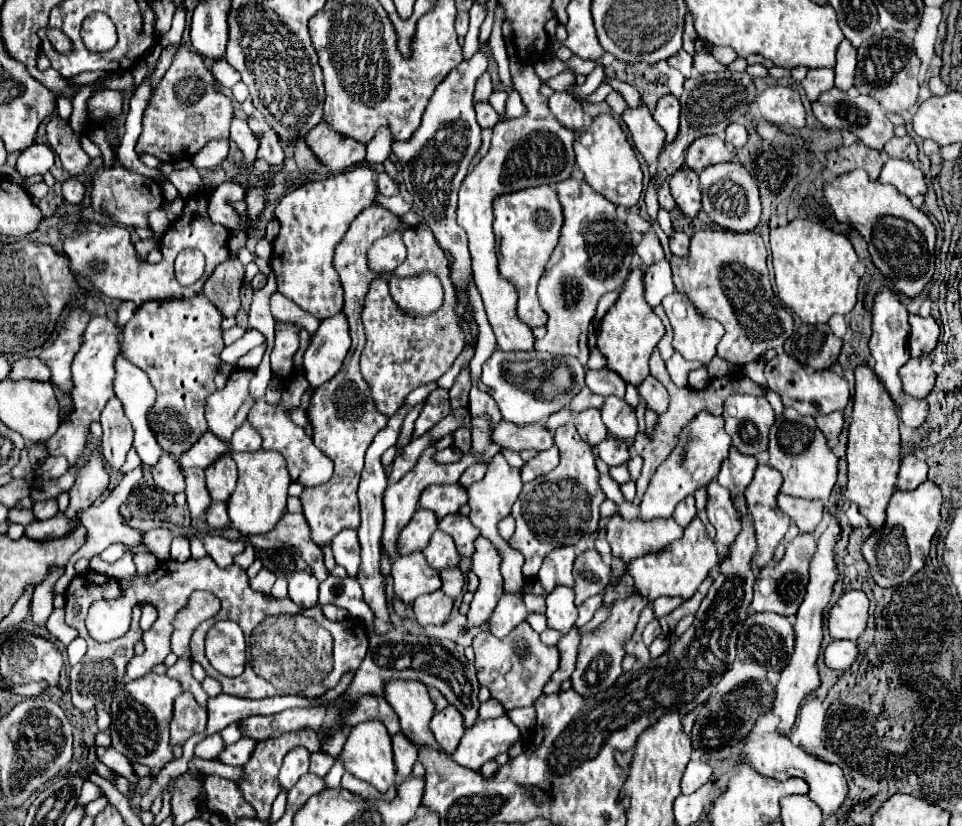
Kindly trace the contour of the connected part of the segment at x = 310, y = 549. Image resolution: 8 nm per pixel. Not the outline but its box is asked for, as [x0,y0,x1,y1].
[248,513,328,581]

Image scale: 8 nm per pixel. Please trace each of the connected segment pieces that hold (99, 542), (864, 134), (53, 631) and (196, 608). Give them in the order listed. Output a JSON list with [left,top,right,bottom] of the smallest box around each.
[[54,467,142,594],[812,87,894,151],[46,609,76,643],[172,591,220,659]]

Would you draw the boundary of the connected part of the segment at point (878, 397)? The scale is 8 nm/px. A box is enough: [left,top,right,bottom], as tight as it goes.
[846,365,900,531]

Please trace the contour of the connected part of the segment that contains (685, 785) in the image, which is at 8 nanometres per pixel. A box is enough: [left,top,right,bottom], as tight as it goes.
[682,761,712,795]

